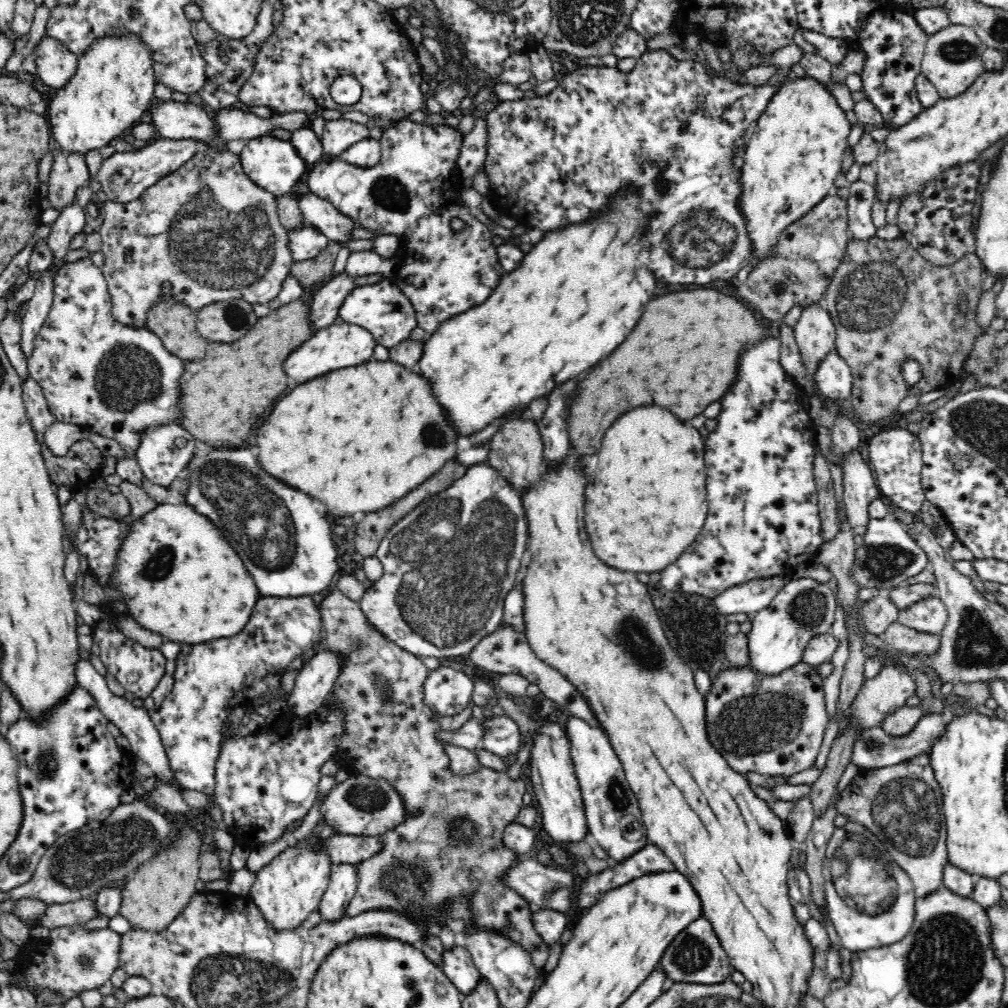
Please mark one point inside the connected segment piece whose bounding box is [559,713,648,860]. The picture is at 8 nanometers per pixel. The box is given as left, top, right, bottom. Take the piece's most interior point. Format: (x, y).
(614, 819)

